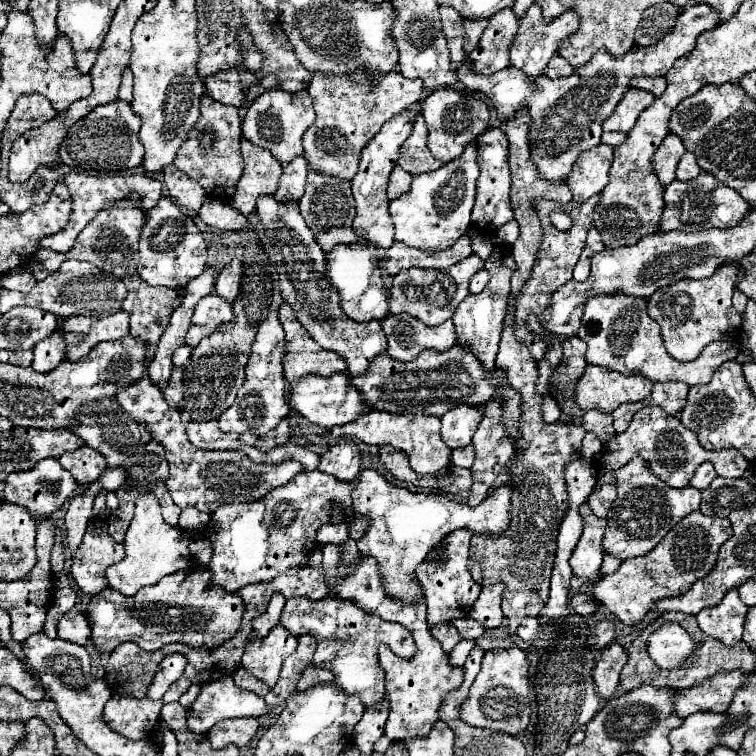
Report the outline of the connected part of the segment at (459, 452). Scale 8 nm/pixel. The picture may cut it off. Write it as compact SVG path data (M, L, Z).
M465 446L465 448L457 448L451 452L451 462L455 466L461 466L461 468L471 468L473 466L473 458L475 458L475 452L473 452L473 446Z

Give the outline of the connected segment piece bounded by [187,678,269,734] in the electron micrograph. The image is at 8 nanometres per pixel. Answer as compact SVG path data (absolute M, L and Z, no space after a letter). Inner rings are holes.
M223 678L223 680L213 680L213 682L201 686L201 694L193 702L193 706L189 708L187 726L191 728L191 732L205 734L211 726L215 726L221 720L227 720L227 718L243 718L243 716L255 716L255 718L259 718L259 716L265 716L267 712L269 712L269 708L267 708L267 702L263 698L259 698L251 690L237 688L233 684L233 678Z

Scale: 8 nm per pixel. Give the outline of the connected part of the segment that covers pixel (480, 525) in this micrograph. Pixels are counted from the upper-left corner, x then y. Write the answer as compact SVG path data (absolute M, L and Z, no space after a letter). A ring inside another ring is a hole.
M365 468L359 474L359 482L351 494L353 518L367 518L369 526L363 538L357 542L359 552L373 556L379 564L379 574L385 592L403 602L417 604L423 598L421 584L415 576L415 568L425 560L427 552L449 532L467 528L477 534L507 534L511 524L511 492L513 484L501 484L495 488L479 506L469 508L467 504L449 500L445 494L411 492L407 488L387 482L377 470Z

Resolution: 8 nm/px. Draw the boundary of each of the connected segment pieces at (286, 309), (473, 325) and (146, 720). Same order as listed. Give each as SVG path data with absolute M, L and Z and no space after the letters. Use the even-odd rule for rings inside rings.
M281 304L279 320L285 328L287 354L285 354L285 380L295 386L303 376L331 376L335 372L345 372L347 364L341 356L331 350L323 350L303 326L297 322L295 312L289 304Z
M495 246L491 256L485 260L485 268L491 274L489 284L481 294L471 294L467 296L455 310L453 314L453 324L457 330L457 344L463 348L469 348L487 370L495 368L495 356L499 350L499 340L501 340L501 330L503 330L503 320L507 314L507 300L509 300L509 290L511 290L511 274L515 272L515 260L511 256L509 246Z
M113 696L105 704L103 718L105 722L119 734L141 740L149 738L159 728L159 714L161 714L161 700L151 698L131 698L131 696Z

